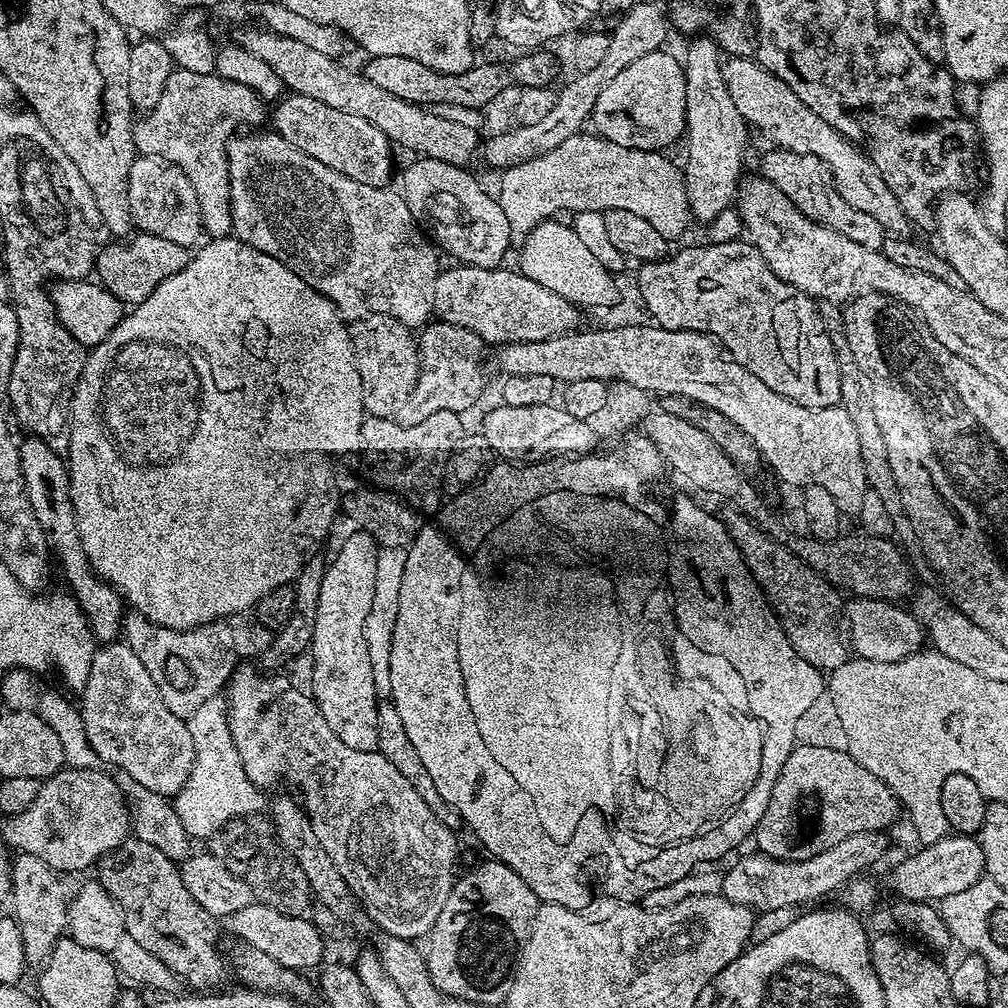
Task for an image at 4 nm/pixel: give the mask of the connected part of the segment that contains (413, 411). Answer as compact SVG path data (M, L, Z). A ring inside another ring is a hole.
M429 322L419 329L418 347L420 373L416 378L416 391L410 397L411 402L401 404L399 415L405 421L418 423L438 410L467 413L467 408L484 392L484 341L462 326Z

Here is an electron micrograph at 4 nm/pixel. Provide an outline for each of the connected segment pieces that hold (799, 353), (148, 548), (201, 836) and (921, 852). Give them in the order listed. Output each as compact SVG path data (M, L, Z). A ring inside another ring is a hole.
M747 239L724 240L721 244L704 244L701 248L684 248L677 256L652 263L641 263L635 273L648 315L659 327L683 332L704 332L720 341L730 354L754 378L766 382L770 390L782 394L807 408L835 408L840 403L839 378L835 352L811 296L782 282Z
M235 235L218 236L207 242L193 260L191 257L127 313L132 319L132 342L126 338L128 344L122 346L124 352L118 356L118 364L122 364L118 366L122 392L110 400L110 426L76 426L74 416L66 416L66 428L76 428L74 442L66 442L66 468L80 548L88 565L151 624L181 630L224 618L220 616L236 616L247 608L255 609L264 595L295 579L306 554L317 547L316 540L333 527L336 501L330 494L334 488L330 460L356 446L359 417L365 412L352 333L340 311L318 290L302 282L294 270L278 262L278 258L254 250L254 246L236 239Z
M217 694L202 702L202 705L187 717L186 723L194 741L194 766L190 770L190 778L186 778L182 790L174 797L174 807L188 837L193 841L207 842L215 832L222 830L222 826L226 826L226 822L239 816L257 815L265 807L266 796L254 782L250 782L250 778L246 778L246 770L242 770L242 760L238 758L237 748L229 730L227 703L221 695Z
M946 834L938 842L925 844L917 849L913 856L898 861L892 868L892 888L899 899L939 902L950 895L969 893L973 885L985 875L982 846L975 835Z

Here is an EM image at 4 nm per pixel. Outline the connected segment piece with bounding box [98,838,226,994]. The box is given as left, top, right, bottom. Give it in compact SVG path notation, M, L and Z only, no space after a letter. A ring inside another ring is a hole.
M129 838L113 850L108 856L103 856L98 865L98 882L118 902L124 912L124 931L127 939L138 942L144 950L150 950L154 958L158 958L181 981L189 984L189 989L200 994L208 994L221 987L220 979L224 976L226 960L220 957L220 948L216 943L220 940L220 928L217 917L212 916L186 890L186 882L182 882L182 874L177 861L166 858L162 850L154 850L150 842L142 842Z

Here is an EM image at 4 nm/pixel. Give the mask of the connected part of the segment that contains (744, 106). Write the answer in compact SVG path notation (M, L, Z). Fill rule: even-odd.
M729 55L723 61L726 90L730 90L730 98L734 98L734 106L738 106L738 114L753 129L765 132L777 149L796 151L798 154L812 154L821 159L833 174L833 182L838 194L846 203L865 214L873 215L881 226L889 233L900 234L904 227L909 227L910 221L904 215L902 206L896 195L886 186L882 174L874 166L874 162L852 141L846 140L841 132L834 130L786 82L782 82L774 74L770 74L745 56Z

